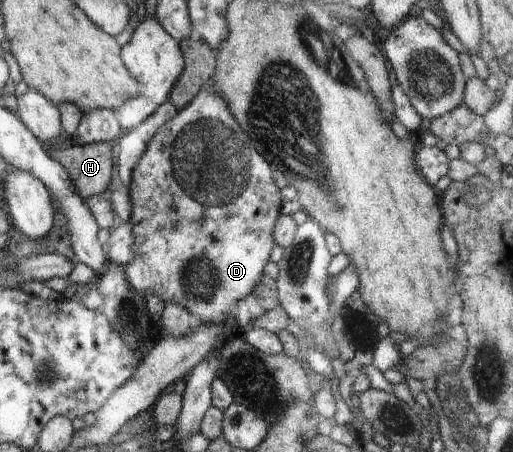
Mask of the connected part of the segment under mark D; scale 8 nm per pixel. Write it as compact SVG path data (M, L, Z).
M209 82L207 88L203 89L185 108L182 108L171 120L162 123L149 140L146 151L143 153L138 167L135 168L132 183L128 188L132 204L132 229L135 242L138 244L138 256L133 262L124 266L129 284L143 295L153 293L163 302L180 304L187 309L196 322L200 323L223 323L228 314L233 313L235 304L244 296L251 294L255 285L263 276L263 271L271 249L275 245L273 231L275 221L279 218L281 204L281 193L279 187L273 180L269 164L263 160L263 156L253 148L249 136L241 130L241 126L235 122L235 117L221 95L218 95Z

